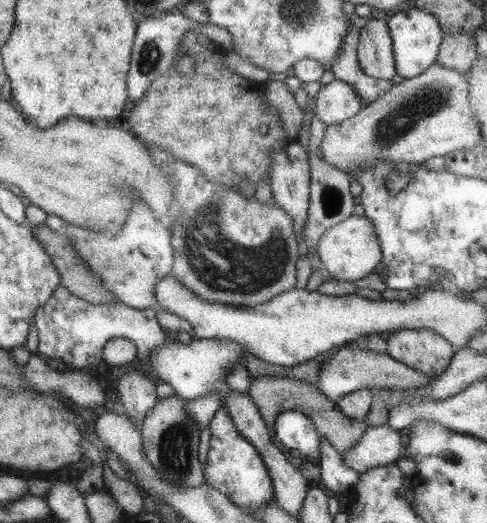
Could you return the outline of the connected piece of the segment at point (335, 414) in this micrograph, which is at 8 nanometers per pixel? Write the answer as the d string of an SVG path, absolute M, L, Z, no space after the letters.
M250 376L251 385L247 389L246 394L252 399L252 403L259 411L260 417L265 423L265 427L269 430L271 441L279 451L284 451L281 443L275 439L275 429L273 423L275 419L282 413L287 411L295 411L301 413L312 422L312 425L318 431L319 435L323 436L335 451L341 453L349 450L351 446L357 444L357 440L363 436L365 428L368 427L365 421L357 421L342 415L336 405L329 401L315 386L310 384L301 384L297 380L293 380L283 376Z

